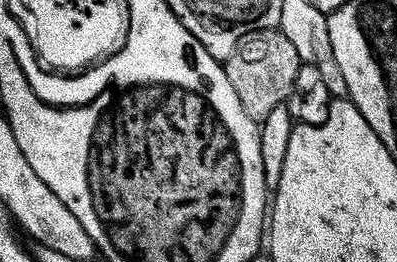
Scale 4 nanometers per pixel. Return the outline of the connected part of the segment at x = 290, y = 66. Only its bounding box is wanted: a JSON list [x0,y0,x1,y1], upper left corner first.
[223,29,300,121]

